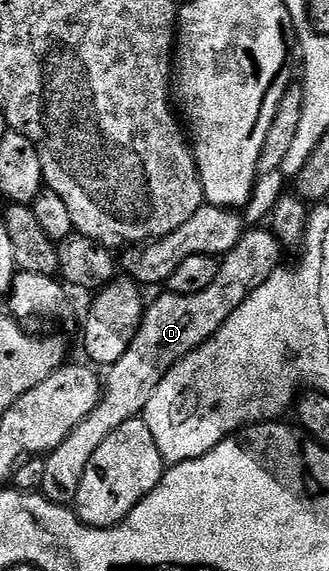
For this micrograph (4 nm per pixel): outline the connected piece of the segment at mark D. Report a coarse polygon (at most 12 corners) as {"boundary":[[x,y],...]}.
{"boundary":[[245,230],[202,293],[145,306],[98,405],[44,459],[65,505],[98,445],[143,416],[168,370],[211,339],[285,262]]}

